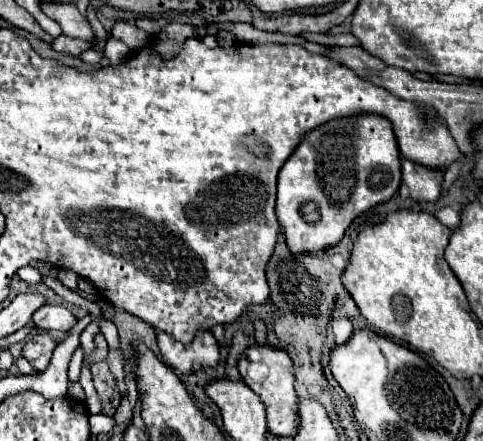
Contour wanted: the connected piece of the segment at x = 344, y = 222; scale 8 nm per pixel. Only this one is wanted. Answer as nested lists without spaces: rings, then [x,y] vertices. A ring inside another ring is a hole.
[[[361,113],[311,129],[285,161],[277,179],[277,219],[289,249],[311,253],[337,245],[357,215],[391,199],[399,185],[399,147],[393,127],[383,115]]]

